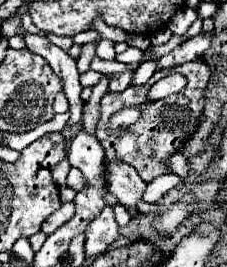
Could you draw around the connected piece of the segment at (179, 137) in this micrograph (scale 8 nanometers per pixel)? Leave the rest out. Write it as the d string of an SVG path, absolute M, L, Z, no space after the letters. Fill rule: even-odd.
M192 61L192 63L184 63L184 65L178 65L176 69L162 69L162 71L156 71L150 81L146 85L141 86L129 86L126 91L122 93L116 93L116 95L104 95L102 101L100 101L100 123L98 123L98 141L100 145L104 147L106 151L106 157L108 159L118 159L122 163L128 163L132 165L140 177L150 183L154 177L162 175L162 173L168 173L164 161L174 155L182 145L184 141L196 131L196 127L200 125L200 119L202 119L202 105L204 105L204 89L206 89L206 83L208 83L208 77L210 77L210 69L204 61ZM170 73L180 73L186 77L186 87L176 93L176 95L170 95L166 99L160 99L160 101L148 101L148 91L150 87L168 77ZM124 107L138 107L140 109L140 119L130 125L128 129L124 131L112 131L108 127L108 121L112 117L112 113L118 113L120 109Z

